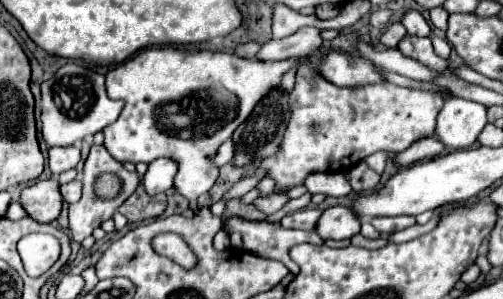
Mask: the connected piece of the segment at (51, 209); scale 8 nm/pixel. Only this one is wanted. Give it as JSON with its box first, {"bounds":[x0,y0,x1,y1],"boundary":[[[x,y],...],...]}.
{"bounds":[20,179,62,223],"boundary":[[[58,179],[36,181],[20,195],[20,203],[26,213],[38,223],[52,223],[62,209],[62,193]]]}

